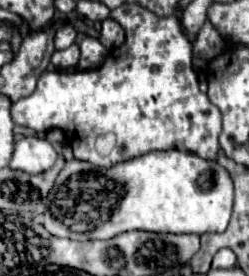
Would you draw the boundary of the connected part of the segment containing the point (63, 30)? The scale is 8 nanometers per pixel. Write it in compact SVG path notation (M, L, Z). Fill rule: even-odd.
M63 24L57 32L55 32L55 48L61 50L61 48L67 48L75 42L75 36L77 36L77 30L73 28L73 24Z

